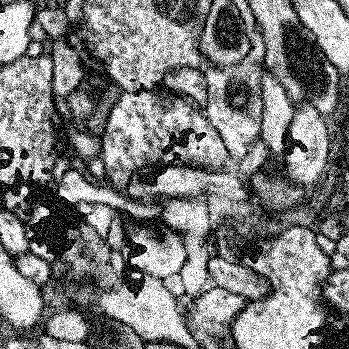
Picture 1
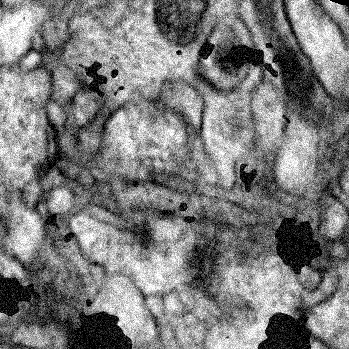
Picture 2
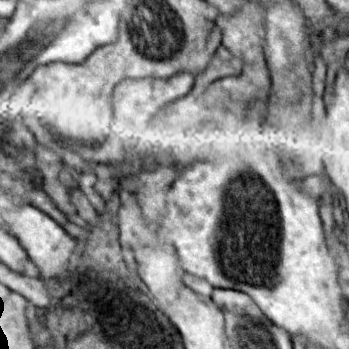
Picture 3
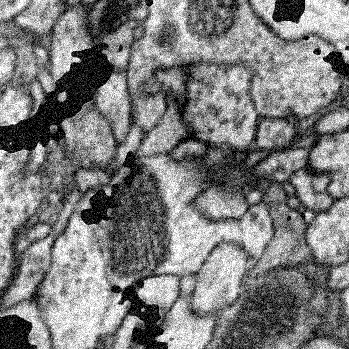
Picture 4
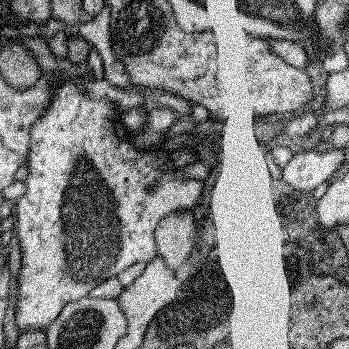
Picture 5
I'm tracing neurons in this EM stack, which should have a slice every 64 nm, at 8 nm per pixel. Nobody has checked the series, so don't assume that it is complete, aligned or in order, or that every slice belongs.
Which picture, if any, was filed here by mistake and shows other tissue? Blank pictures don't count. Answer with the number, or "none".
none

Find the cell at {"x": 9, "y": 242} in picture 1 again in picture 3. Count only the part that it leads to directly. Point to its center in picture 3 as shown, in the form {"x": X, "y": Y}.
{"x": 5, "y": 246}

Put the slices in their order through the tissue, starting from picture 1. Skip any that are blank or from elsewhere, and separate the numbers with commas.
1, 2, 4, 3, 5

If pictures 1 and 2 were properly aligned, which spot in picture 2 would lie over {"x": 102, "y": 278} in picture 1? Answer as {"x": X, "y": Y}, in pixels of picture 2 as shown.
{"x": 84, "y": 292}

